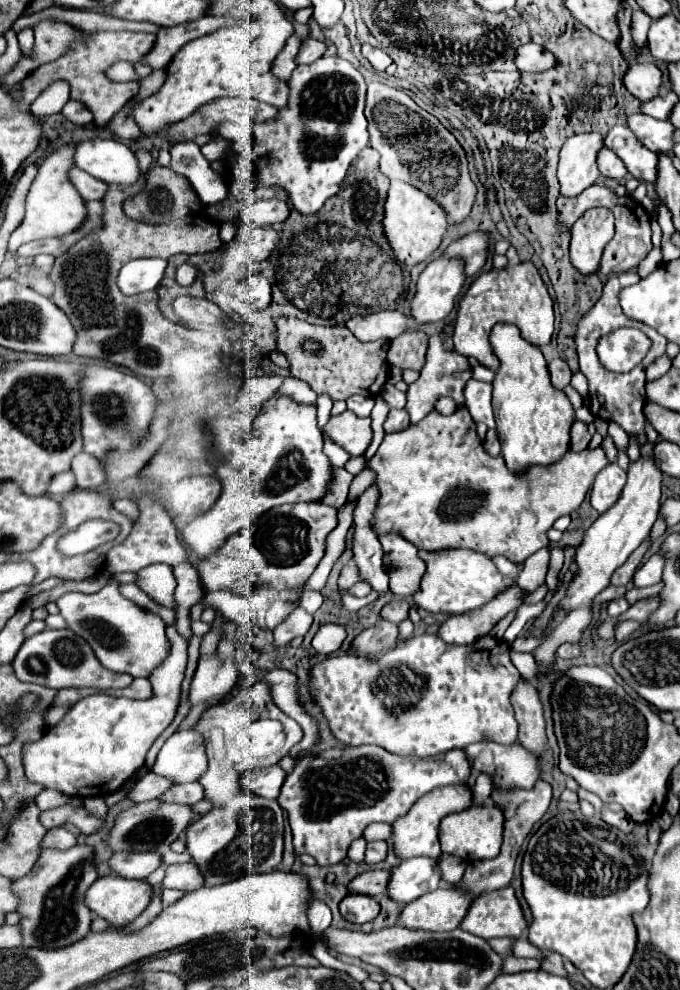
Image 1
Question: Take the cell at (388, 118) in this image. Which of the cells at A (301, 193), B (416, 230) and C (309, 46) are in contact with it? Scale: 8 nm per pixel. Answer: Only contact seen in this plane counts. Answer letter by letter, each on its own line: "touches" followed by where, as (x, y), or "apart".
A: touches (367, 129)
B: touches (424, 193)
C: apart

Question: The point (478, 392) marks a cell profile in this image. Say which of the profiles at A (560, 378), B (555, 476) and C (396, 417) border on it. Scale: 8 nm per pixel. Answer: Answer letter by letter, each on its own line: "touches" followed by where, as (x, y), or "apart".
A: apart
B: touches (470, 414)
C: apart

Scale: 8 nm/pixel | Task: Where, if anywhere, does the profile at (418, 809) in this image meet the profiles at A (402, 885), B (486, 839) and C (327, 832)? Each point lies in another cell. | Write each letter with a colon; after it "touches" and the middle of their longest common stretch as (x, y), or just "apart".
A: touches (420, 855)
B: touches (442, 819)
C: touches (423, 795)

